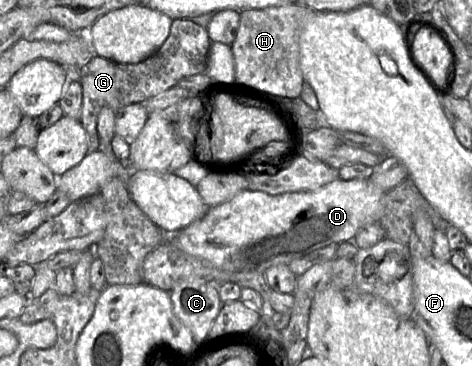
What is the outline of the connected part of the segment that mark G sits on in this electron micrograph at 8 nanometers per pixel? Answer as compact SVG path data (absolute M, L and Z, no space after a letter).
M175 19L172 21L170 33L162 46L142 62L123 64L95 55L84 66L75 68L78 69L77 79L82 87L80 122L88 138L89 151L97 151L100 148L100 139L97 132L97 117L102 107L109 107L115 112L133 103L144 104L148 99L177 86L179 81L184 77L205 73L211 43L206 28L190 19Z

